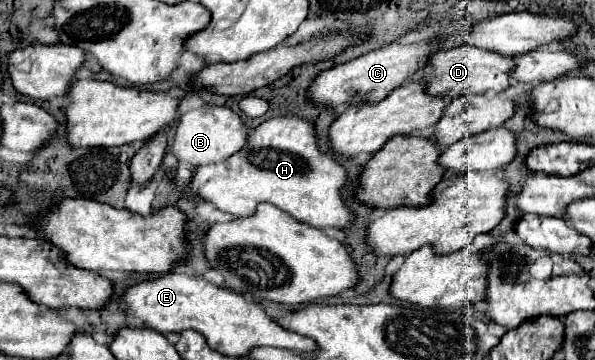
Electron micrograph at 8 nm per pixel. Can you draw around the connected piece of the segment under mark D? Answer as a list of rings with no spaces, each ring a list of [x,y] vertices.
[[[462,45],[454,49],[440,49],[428,63],[424,63],[424,71],[420,71],[418,79],[428,83],[430,95],[444,95],[444,97],[460,97],[466,93],[484,93],[488,89],[504,91],[508,87],[508,73],[514,67],[510,57],[504,57],[496,51],[484,51],[474,45]]]

